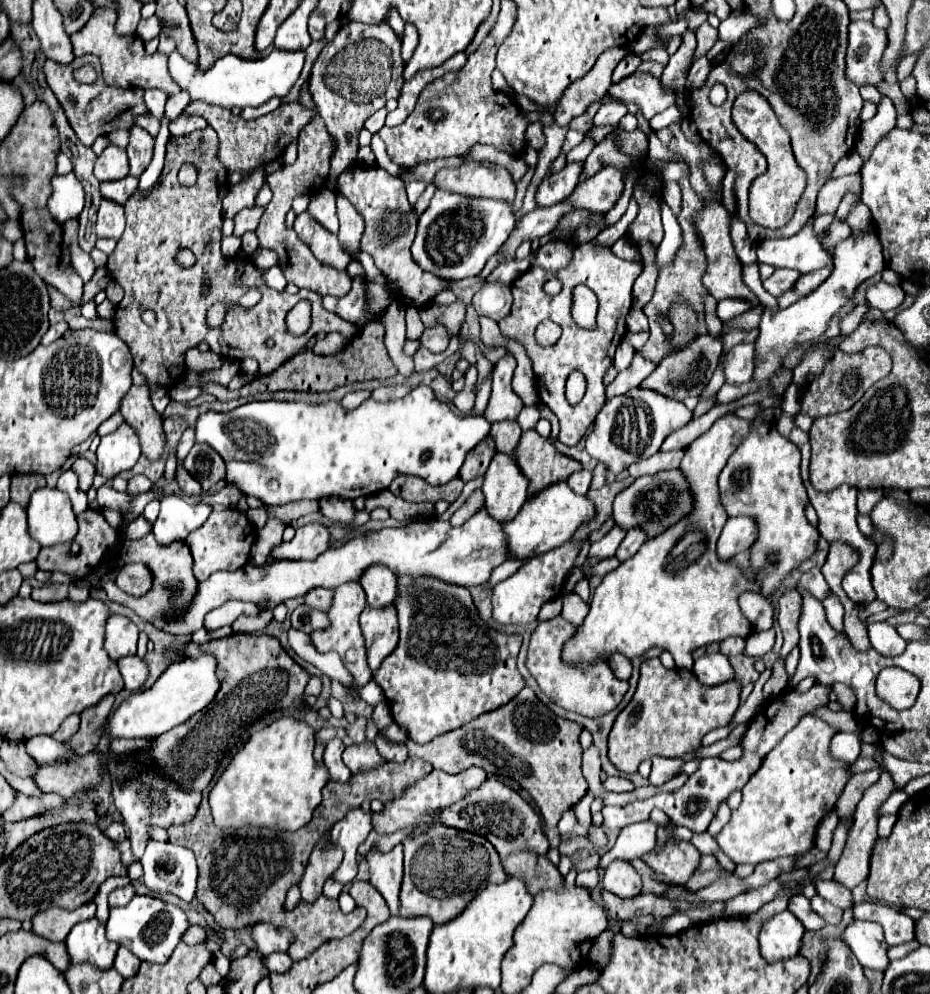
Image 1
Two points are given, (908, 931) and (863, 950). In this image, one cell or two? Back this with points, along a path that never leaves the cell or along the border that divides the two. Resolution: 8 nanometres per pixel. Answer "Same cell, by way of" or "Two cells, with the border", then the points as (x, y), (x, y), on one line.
Two cells, with the border (853, 921), (870, 921), (877, 922), (878, 924), (880, 924), (880, 926), (882, 926), (883, 928), (885, 941), (888, 943), (889, 947)

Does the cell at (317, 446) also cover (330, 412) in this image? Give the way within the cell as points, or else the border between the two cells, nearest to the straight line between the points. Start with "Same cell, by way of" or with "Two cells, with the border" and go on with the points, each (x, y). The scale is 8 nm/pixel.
Same cell, by way of (324, 429)

